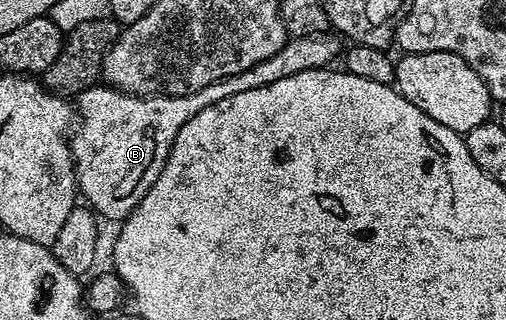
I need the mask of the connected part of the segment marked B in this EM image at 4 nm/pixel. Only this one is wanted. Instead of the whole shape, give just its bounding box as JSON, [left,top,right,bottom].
[68,35,343,223]

